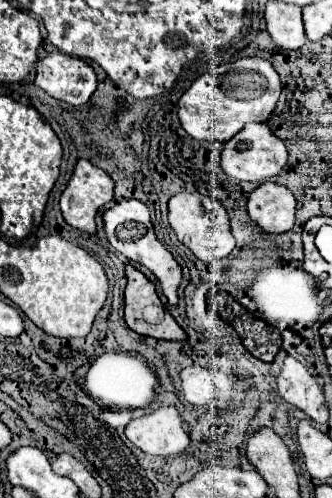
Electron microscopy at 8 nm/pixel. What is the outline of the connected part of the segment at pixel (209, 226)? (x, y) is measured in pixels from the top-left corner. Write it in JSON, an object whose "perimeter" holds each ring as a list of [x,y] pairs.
{"perimeter":[[[179,192],[169,200],[169,224],[175,230],[177,238],[203,262],[217,262],[231,254],[235,248],[235,238],[229,230],[229,218],[223,204],[215,198],[203,194]]]}

